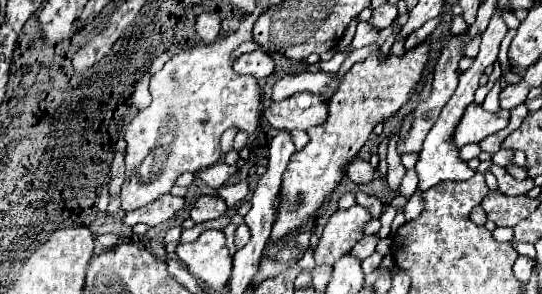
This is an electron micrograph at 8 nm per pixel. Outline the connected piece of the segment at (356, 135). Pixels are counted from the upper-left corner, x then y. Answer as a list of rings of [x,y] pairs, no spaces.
[[[415,47],[405,51],[403,57],[389,55],[385,61],[379,61],[377,53],[371,53],[363,63],[355,63],[341,79],[339,89],[327,99],[327,121],[315,125],[307,131],[309,143],[293,153],[289,169],[285,171],[281,185],[281,203],[279,215],[273,223],[273,233],[269,243],[285,239],[295,233],[309,221],[323,205],[325,197],[331,195],[341,183],[343,169],[359,153],[359,149],[369,139],[375,123],[389,119],[415,91],[415,85],[421,81],[429,47]]]

